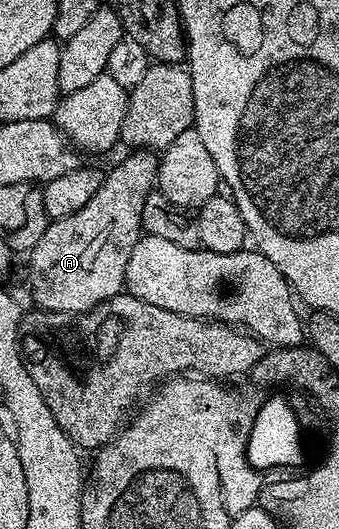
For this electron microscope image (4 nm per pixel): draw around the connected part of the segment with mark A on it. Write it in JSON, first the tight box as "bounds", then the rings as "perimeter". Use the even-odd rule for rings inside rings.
{"bounds":[27,151,160,313],"perimeter":[[[132,151],[127,155],[129,157],[122,158],[112,170],[105,172],[102,187],[98,187],[86,207],[57,221],[49,220],[42,239],[38,239],[27,254],[28,285],[39,308],[51,313],[88,313],[103,301],[117,297],[125,288],[126,263],[130,263],[130,255],[142,236],[142,206],[157,188],[156,173],[160,169],[155,152]]]}

